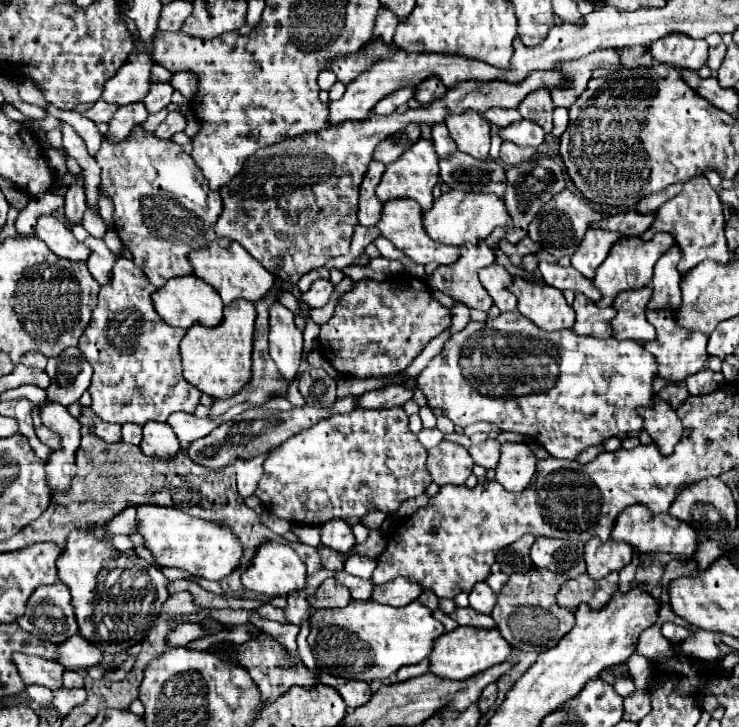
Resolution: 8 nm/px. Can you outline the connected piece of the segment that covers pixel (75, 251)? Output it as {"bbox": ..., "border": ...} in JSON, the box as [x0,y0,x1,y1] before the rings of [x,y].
{"bbox":[34,215,90,261],"border":[[[54,215],[38,217],[34,235],[40,237],[50,247],[50,251],[62,259],[88,261],[88,257],[90,257],[90,249],[84,243],[76,241],[72,231],[66,229],[66,225],[60,219],[56,219]]]}

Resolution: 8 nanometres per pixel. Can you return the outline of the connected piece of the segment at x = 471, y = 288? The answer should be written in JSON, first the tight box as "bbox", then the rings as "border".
{"bbox":[430,241,494,311],"border":[[[480,241],[478,245],[462,245],[462,255],[454,265],[442,265],[430,277],[434,289],[446,293],[458,303],[464,303],[470,309],[488,311],[492,307],[490,295],[478,281],[478,271],[494,263],[492,249]]]}

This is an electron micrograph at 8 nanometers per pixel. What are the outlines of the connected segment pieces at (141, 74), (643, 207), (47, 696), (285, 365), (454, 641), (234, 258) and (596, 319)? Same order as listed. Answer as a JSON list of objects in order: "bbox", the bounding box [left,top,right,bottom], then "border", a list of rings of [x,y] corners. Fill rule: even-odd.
[{"bbox":[102,14,154,107],"border":[[[121,14],[121,18],[132,35],[134,53],[130,55],[128,63],[124,63],[122,69],[118,69],[118,73],[106,81],[106,89],[102,91],[102,99],[118,107],[142,101],[146,97],[150,89],[150,67],[154,65],[152,57],[144,53],[144,44],[140,41],[134,21],[124,14]]]},{"bbox":[638,183,682,213],"border":[[[682,183],[678,185],[670,185],[658,193],[650,193],[648,197],[644,197],[640,203],[638,203],[638,213],[656,213],[660,209],[662,203],[666,203],[668,199],[676,197],[678,193],[682,191]]]},{"bbox":[25,685,52,706],"border":[[[30,685],[25,687],[25,692],[32,701],[42,706],[50,705],[52,702],[52,692],[46,687]]]},{"bbox":[270,303,302,385],"border":[[[280,303],[270,309],[270,357],[282,381],[290,385],[302,361],[302,331],[294,325],[294,315]]]},{"bbox":[428,627,512,681],"border":[[[458,627],[450,633],[444,633],[434,641],[434,649],[430,653],[430,667],[428,671],[442,679],[462,681],[472,675],[478,675],[490,669],[496,663],[502,663],[510,657],[512,647],[510,643],[498,633],[498,629],[474,629],[474,627]]]},{"bbox":[190,243,276,305],"border":[[[218,243],[216,245],[210,245],[206,249],[198,249],[190,255],[190,263],[194,267],[194,273],[198,277],[202,277],[206,283],[210,283],[222,297],[224,305],[230,305],[232,301],[236,299],[246,299],[246,301],[260,301],[268,295],[268,291],[272,289],[276,277],[266,271],[242,245],[238,243],[232,243],[230,247],[220,247]]]},{"bbox":[572,293,614,337],"border":[[[576,293],[576,299],[572,303],[576,311],[576,323],[572,331],[576,335],[590,335],[590,337],[612,337],[610,319],[614,317],[612,307],[598,307],[590,299],[582,297],[582,293]]]}]

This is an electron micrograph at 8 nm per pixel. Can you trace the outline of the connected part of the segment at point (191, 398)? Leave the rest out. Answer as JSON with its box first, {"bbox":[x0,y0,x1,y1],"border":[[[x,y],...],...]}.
{"bbox":[78,257,202,425],"border":[[[124,257],[116,261],[112,281],[100,287],[98,305],[92,311],[90,325],[80,337],[78,349],[94,369],[88,387],[92,395],[90,409],[102,421],[118,425],[146,425],[148,421],[166,423],[168,415],[176,411],[194,413],[200,403],[202,393],[182,377],[180,341],[186,331],[166,325],[158,313],[154,313],[150,301],[154,291],[146,275]]]}

